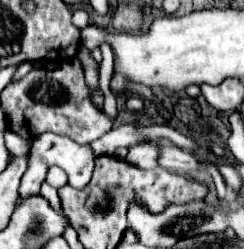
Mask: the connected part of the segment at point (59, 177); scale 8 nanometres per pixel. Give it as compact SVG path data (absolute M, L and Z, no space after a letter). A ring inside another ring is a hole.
M55 166L51 167L48 170L46 182L49 182L49 184L51 184L51 186L53 186L56 189L61 188L61 186L65 186L65 184L67 184L65 172L63 172L61 168L55 168Z

